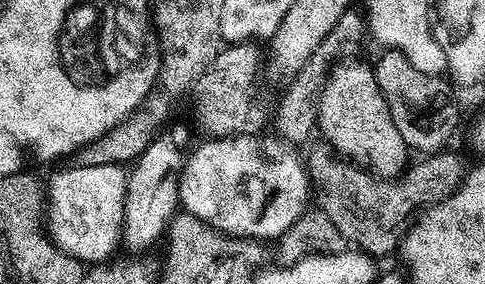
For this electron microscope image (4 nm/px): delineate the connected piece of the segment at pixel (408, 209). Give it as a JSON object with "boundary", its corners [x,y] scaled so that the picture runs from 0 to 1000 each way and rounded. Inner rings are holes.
{"boundary":[[[670,496],[629,546],[629,585],[639,655],[658,683],[656,739],[668,743],[695,792],[718,863],[753,898],[784,905],[829,859],[831,831],[852,775],[882,729],[893,729],[926,697],[959,627],[955,560],[930,525],[874,542],[841,585],[835,613],[808,637],[777,630],[709,560]]]}

